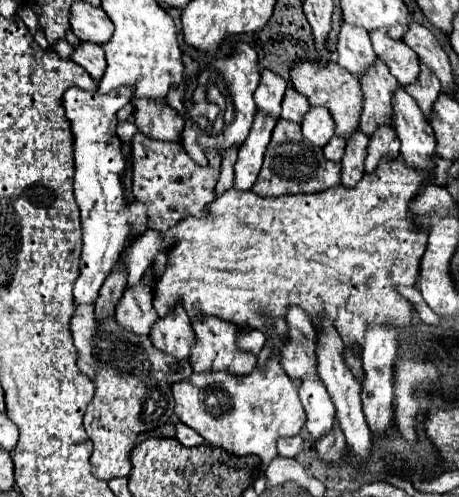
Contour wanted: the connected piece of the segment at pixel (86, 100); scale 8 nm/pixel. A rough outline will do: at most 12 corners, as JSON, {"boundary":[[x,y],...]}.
{"boundary":[[130,86],[68,88],[82,218],[76,302],[98,298],[146,206],[126,204],[116,112]]}

